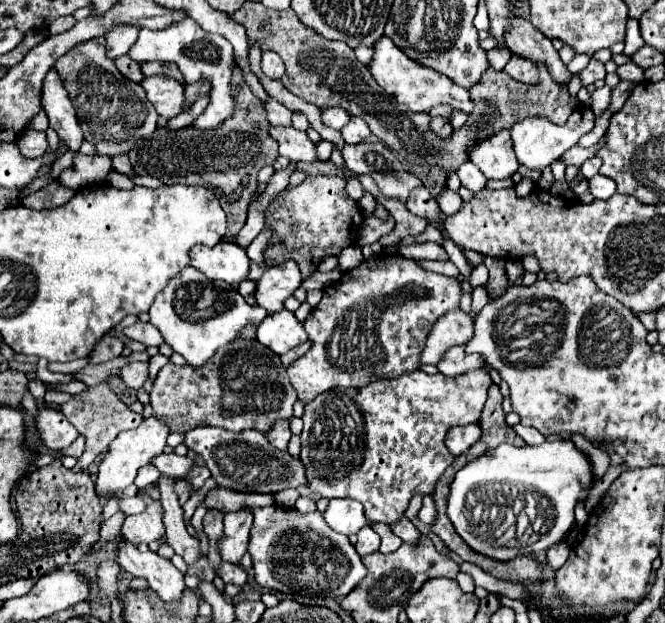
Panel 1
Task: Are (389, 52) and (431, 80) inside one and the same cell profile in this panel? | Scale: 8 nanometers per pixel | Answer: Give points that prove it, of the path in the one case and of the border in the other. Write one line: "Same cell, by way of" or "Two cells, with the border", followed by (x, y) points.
Same cell, by way of (394, 58)

